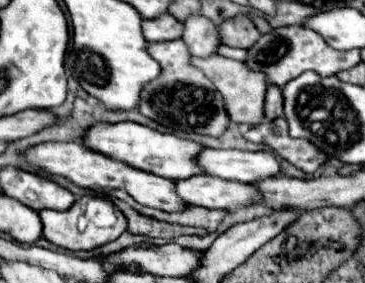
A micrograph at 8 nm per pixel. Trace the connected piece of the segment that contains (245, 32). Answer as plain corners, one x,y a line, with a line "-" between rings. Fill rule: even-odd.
235,16
231,20
225,20
219,26
219,32
221,42
235,48
251,48
261,38
261,32
247,16

